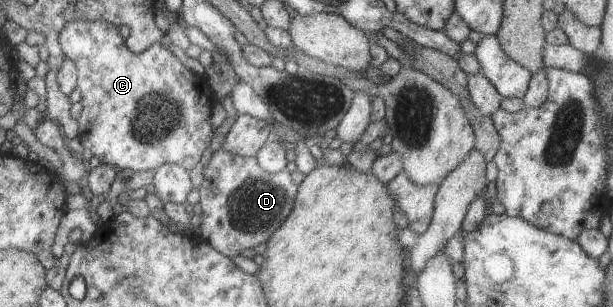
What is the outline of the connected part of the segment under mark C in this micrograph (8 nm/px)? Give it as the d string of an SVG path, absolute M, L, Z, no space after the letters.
M108 19L73 21L61 33L60 43L67 57L77 63L83 107L78 118L78 139L84 148L91 150L102 164L113 165L119 171L129 168L155 172L167 163L181 165L189 171L197 167L216 131L213 111L217 111L218 100L207 77L194 74L161 43L153 43L144 53L133 52L131 41L125 41L119 27Z

